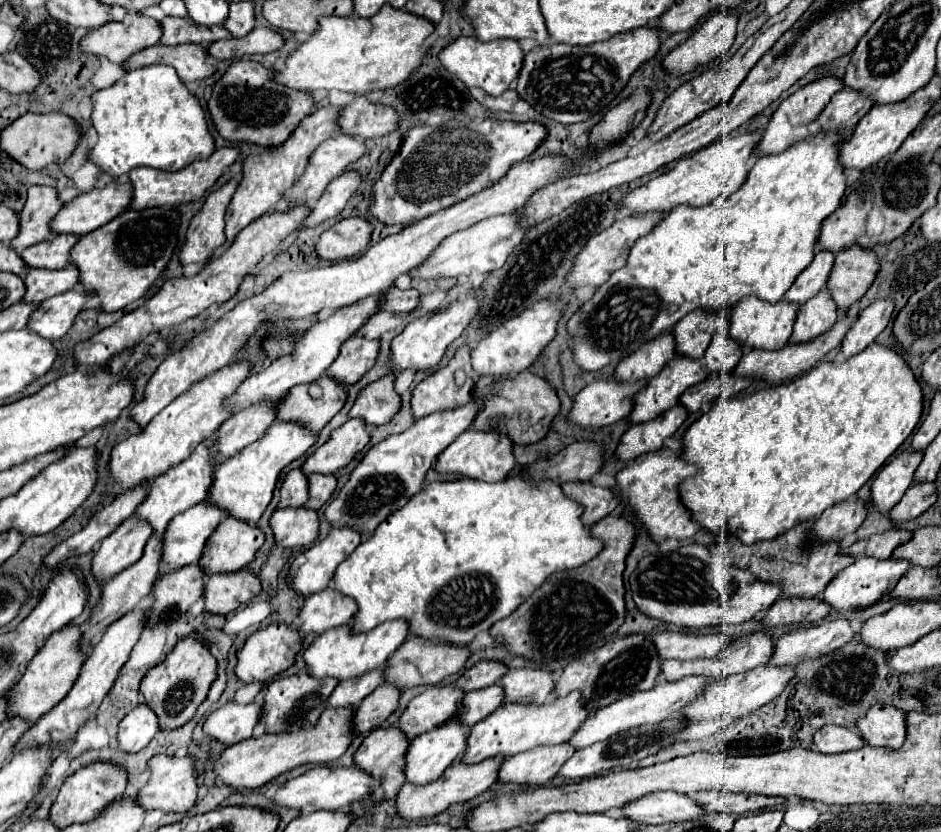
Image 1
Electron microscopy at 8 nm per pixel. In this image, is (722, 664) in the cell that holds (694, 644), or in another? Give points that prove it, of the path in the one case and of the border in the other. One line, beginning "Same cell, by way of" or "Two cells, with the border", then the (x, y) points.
Two cells, with the border (660, 662), (668, 660), (696, 661), (713, 658), (720, 654), (732, 640)

